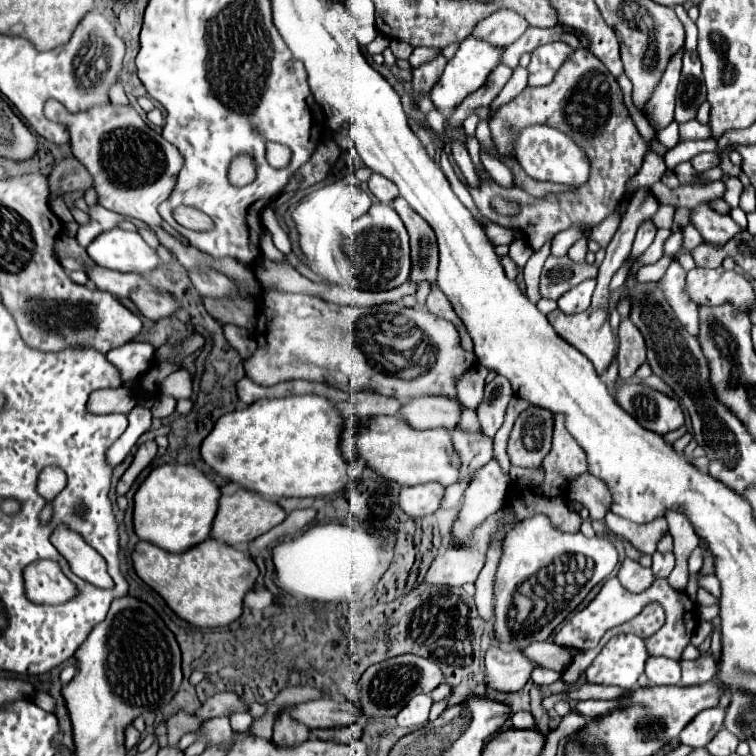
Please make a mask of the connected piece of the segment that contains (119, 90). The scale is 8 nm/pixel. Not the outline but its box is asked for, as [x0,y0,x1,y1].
[109,83,129,105]

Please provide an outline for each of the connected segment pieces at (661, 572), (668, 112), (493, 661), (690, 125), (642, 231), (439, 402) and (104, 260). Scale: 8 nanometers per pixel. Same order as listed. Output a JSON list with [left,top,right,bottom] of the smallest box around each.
[[653,553,675,577],[647,49,683,131],[485,643,539,693],[679,119,711,139],[627,221,657,267],[399,397,461,429],[87,227,159,275]]

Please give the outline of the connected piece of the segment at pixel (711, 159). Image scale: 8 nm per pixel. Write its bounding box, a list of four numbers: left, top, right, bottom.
[691,151,721,173]

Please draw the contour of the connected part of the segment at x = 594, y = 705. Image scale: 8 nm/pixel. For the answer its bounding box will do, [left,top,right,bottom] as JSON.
[575,701,617,719]

